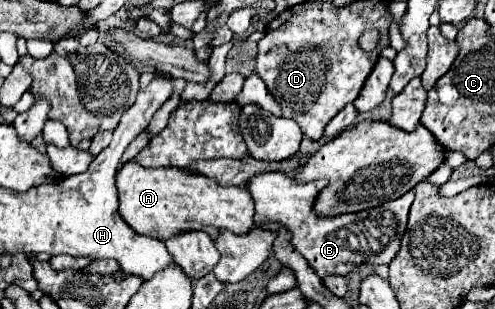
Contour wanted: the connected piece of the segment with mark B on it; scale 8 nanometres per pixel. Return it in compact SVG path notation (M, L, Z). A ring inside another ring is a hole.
M275 171L257 173L249 177L243 185L255 201L255 225L267 225L267 223L279 223L291 233L291 245L307 259L307 263L315 269L315 273L323 279L323 275L347 275L353 271L359 263L389 263L393 255L399 251L399 239L405 233L407 213L413 203L413 191L405 193L403 197L391 201L391 221L377 221L377 213L371 211L359 211L359 213L347 213L333 219L321 219L313 215L313 201L317 193L325 187L325 179L313 181L313 183L295 183L291 177ZM353 243L359 243L355 251L351 247Z

